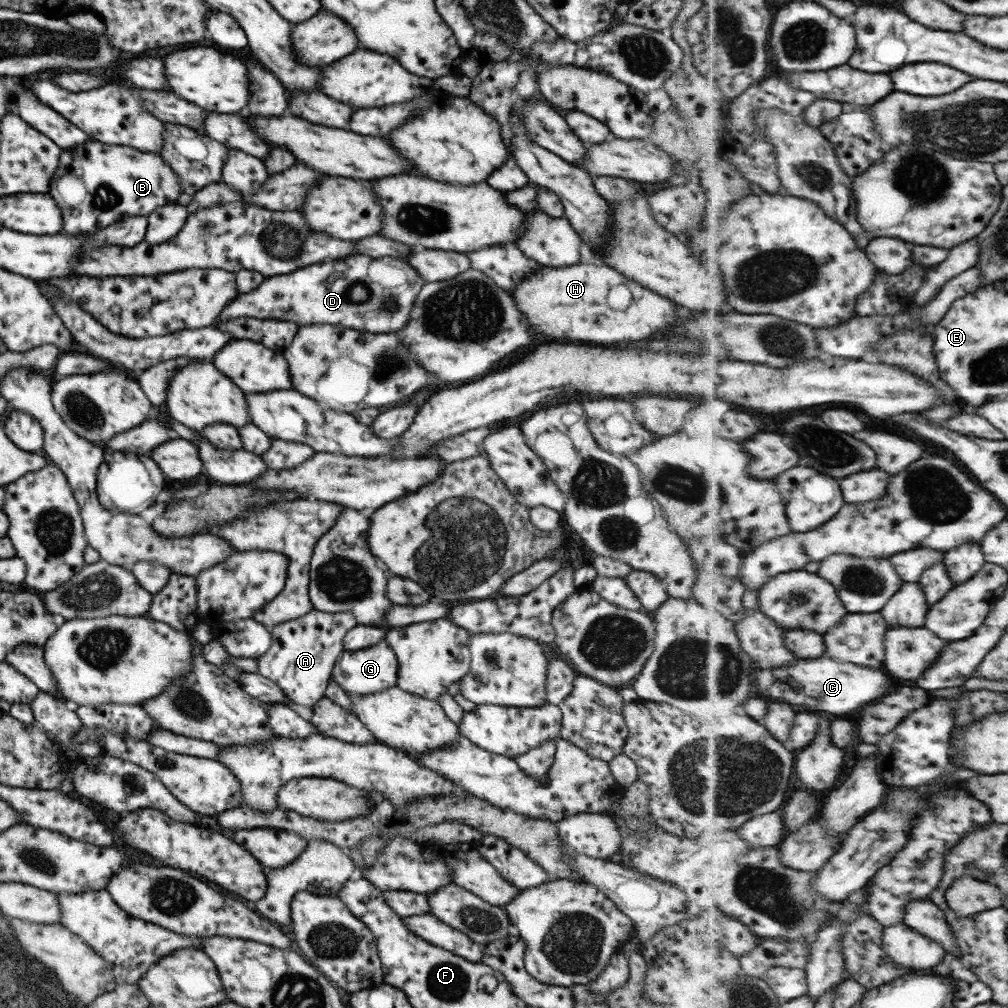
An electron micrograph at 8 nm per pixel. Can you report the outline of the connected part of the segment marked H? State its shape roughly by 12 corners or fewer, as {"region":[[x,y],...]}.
{"region":[[610,266],[542,268],[510,294],[534,330],[590,342],[642,340],[678,306]]}

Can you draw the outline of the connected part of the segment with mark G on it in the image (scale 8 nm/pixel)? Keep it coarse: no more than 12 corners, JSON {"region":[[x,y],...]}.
{"region":[[385,639],[344,651],[332,678],[350,696],[396,687],[398,660]]}

